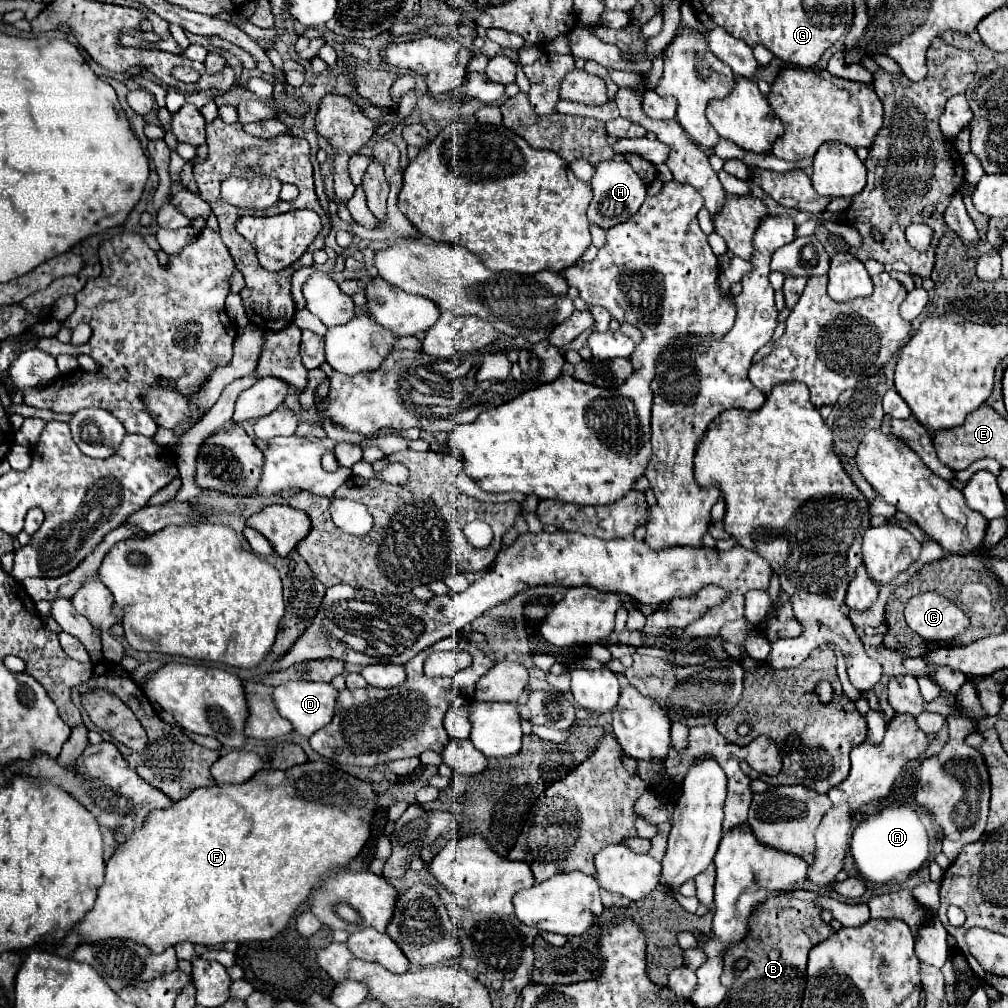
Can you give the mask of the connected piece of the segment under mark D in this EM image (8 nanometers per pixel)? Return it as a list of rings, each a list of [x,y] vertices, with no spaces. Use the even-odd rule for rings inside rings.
[[[286,681],[278,687],[272,687],[272,699],[278,709],[278,713],[288,719],[294,727],[294,731],[302,737],[310,737],[318,729],[322,729],[334,713],[338,691],[330,683],[310,683],[310,681]]]

